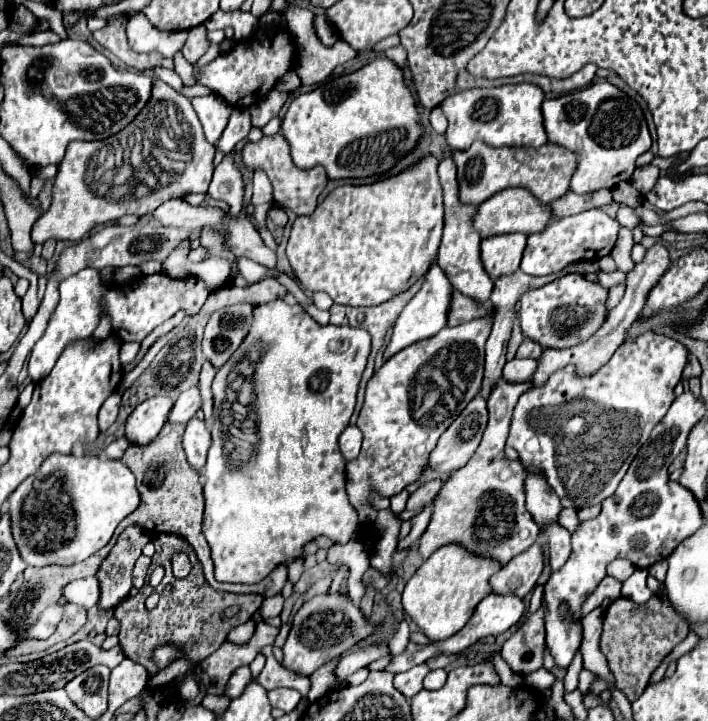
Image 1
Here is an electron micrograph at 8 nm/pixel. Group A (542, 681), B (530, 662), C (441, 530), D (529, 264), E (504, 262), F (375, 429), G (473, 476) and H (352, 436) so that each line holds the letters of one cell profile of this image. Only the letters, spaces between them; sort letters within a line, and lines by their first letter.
A
B
C G
D
E
F
H

